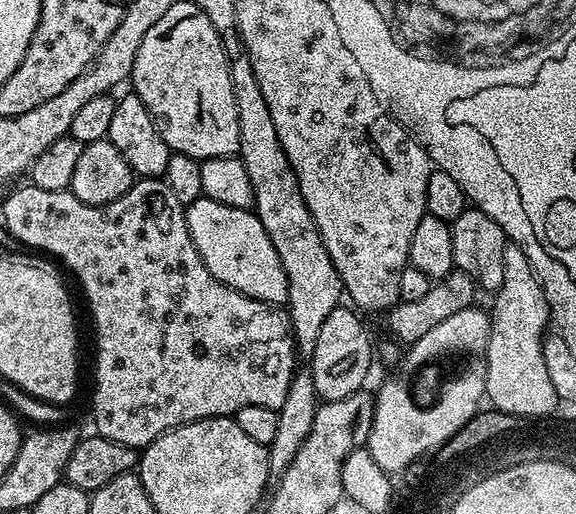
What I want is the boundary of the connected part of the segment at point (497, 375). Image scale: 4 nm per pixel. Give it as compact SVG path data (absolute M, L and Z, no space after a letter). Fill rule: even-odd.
M507 244L504 251L504 283L500 283L493 297L494 309L489 310L490 338L484 354L484 389L486 385L489 404L502 413L513 413L518 417L549 418L559 402L548 379L542 350L543 338L551 324L550 308L542 284L519 245Z

